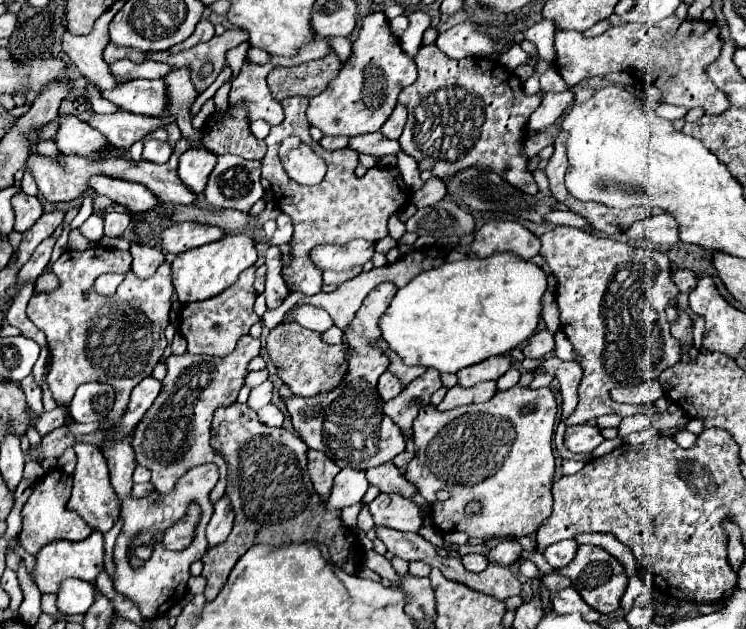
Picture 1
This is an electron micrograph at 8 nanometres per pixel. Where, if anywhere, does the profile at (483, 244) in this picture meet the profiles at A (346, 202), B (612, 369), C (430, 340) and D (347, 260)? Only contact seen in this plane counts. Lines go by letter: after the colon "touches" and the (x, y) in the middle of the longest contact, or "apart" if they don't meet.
A: apart
B: touches (540, 244)
C: touches (500, 252)
D: apart

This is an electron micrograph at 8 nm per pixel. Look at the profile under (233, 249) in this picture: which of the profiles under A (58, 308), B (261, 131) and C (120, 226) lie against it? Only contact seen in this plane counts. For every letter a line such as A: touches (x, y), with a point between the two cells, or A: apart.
A: touches (171, 278)
B: apart
C: apart

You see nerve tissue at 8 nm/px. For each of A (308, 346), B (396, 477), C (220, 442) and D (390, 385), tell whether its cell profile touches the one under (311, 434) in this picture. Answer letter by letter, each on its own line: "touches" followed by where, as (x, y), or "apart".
A: touches (336, 385)
B: touches (378, 465)
C: touches (303, 442)
D: touches (377, 388)

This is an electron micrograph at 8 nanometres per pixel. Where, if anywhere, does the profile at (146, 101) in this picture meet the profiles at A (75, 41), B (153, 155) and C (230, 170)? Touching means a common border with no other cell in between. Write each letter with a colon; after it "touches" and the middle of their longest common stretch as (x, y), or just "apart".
A: touches (109, 89)
B: apart
C: apart

